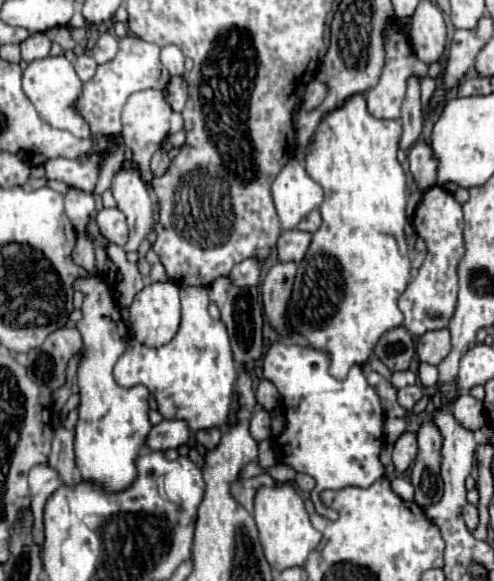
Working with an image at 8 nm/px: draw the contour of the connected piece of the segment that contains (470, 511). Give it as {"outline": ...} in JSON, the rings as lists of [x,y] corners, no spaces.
{"outline":[[[466,504],[464,510],[462,510],[462,516],[464,516],[466,528],[468,528],[470,532],[474,532],[476,526],[478,526],[478,508],[476,508],[474,504]]]}

